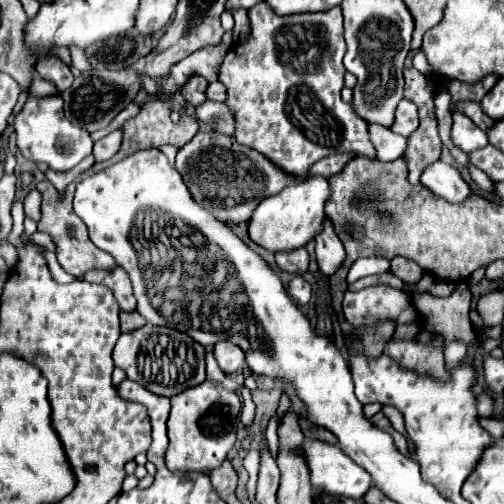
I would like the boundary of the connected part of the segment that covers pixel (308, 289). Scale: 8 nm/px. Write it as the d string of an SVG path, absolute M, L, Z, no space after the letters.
M294 276L288 284L288 294L300 304L308 304L312 298L312 286L302 276Z

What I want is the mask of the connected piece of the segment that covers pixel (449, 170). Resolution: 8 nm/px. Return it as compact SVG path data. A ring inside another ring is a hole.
M434 162L430 164L420 182L430 188L436 196L446 198L448 202L462 202L472 194L472 188L462 180L460 172L444 162Z

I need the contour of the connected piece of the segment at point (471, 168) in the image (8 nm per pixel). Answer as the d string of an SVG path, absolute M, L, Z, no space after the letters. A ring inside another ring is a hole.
M468 164L468 172L470 172L470 176L472 176L472 180L482 188L482 190L486 190L486 192L492 192L492 180L480 170L480 168L476 168L474 164Z

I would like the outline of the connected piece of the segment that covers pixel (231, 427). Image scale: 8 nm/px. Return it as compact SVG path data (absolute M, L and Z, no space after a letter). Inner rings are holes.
M206 380L170 398L172 410L168 418L170 446L166 450L166 468L170 472L210 472L226 458L226 452L236 442L236 422L240 416L240 398L236 392Z

